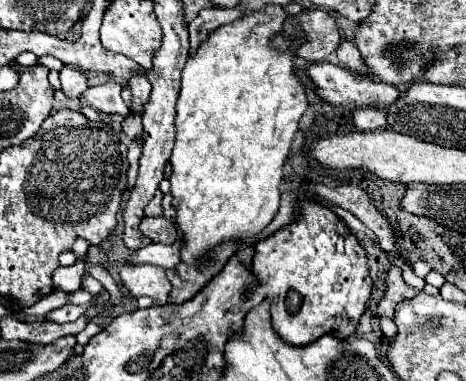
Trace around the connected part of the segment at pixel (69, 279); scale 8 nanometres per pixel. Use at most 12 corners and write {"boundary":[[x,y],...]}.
{"boundary":[[78,258],[68,268],[56,268],[54,288],[78,290],[88,258]]}

